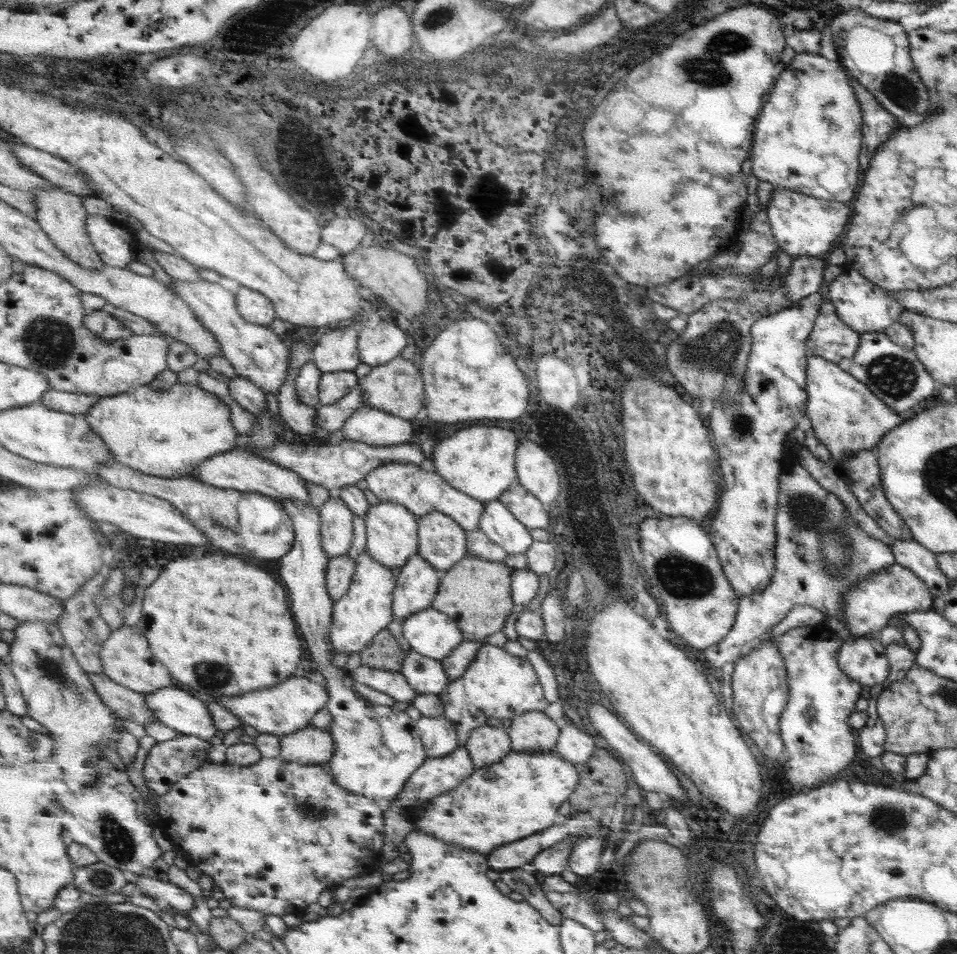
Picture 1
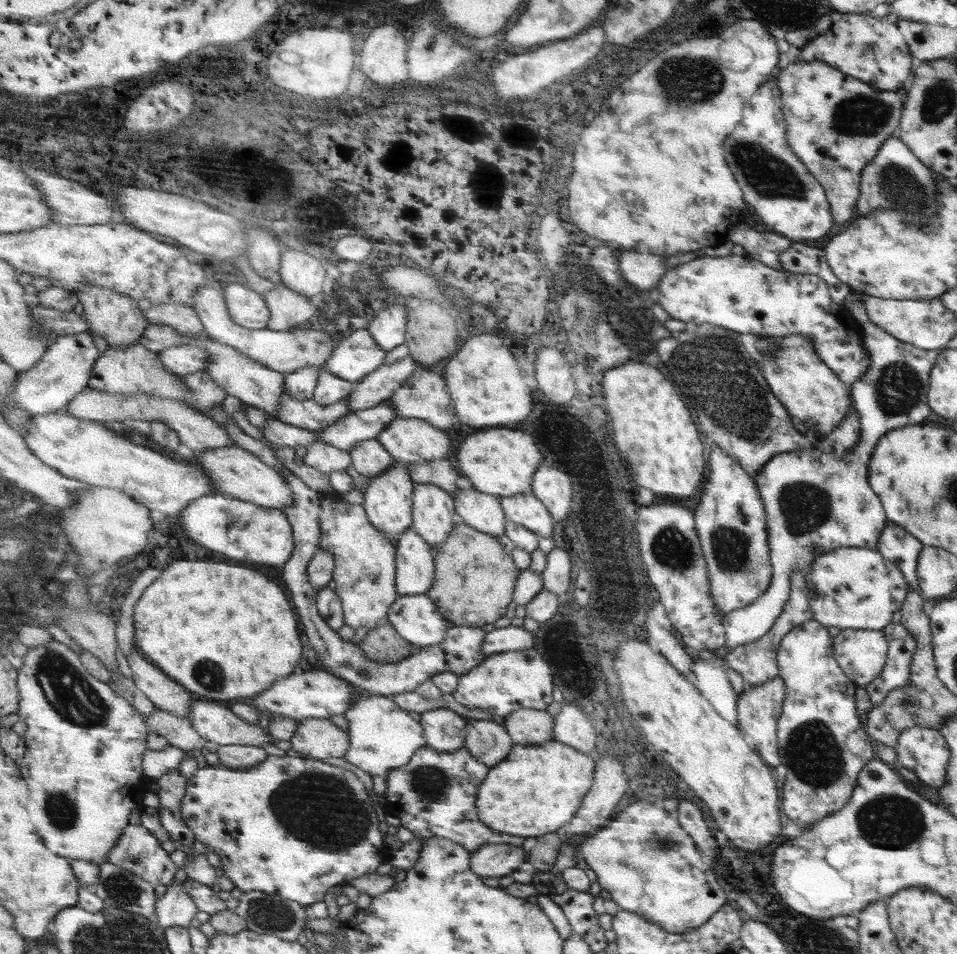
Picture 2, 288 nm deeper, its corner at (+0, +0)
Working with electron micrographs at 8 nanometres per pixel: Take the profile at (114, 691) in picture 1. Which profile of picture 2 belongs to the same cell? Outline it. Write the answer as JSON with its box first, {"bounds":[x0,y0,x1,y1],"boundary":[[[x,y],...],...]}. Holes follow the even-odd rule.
{"bounds":[145,708,211,752],"boundary":[[[157,708],[153,714],[145,714],[145,724],[151,728],[151,732],[165,736],[169,740],[171,746],[183,750],[183,752],[191,752],[191,750],[201,750],[203,746],[211,746],[207,738],[203,738],[191,718],[185,716],[177,716],[169,710]]]}

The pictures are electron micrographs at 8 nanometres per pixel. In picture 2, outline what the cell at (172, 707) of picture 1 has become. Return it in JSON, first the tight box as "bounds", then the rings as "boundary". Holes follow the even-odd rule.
{"bounds":[187,700,271,748],"boundary":[[[193,700],[187,718],[191,718],[195,730],[207,738],[213,748],[265,746],[271,740],[269,728],[261,730],[257,724],[245,722],[231,708],[225,708],[213,700]]]}

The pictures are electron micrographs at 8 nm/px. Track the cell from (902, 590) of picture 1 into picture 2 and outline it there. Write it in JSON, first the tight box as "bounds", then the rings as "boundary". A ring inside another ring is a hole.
{"bounds":[805,548,909,630],"boundary":[[[837,548],[833,552],[821,554],[813,560],[811,570],[805,574],[805,586],[809,588],[809,608],[813,612],[813,620],[821,622],[823,626],[837,626],[839,630],[883,630],[889,622],[893,612],[901,610],[905,596],[909,594],[909,586],[903,580],[903,572],[891,562],[883,560],[873,550],[863,548]]]}

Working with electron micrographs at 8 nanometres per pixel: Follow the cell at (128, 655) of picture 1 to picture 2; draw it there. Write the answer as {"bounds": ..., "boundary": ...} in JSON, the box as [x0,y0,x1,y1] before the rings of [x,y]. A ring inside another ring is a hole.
{"bounds":[129,650,191,716],"boundary":[[[133,650],[129,656],[129,670],[131,670],[131,680],[137,684],[141,692],[145,692],[151,702],[157,708],[169,710],[177,716],[189,716],[191,710],[191,692],[177,684],[177,680],[171,680],[157,664],[147,662],[145,656],[137,650]]]}

